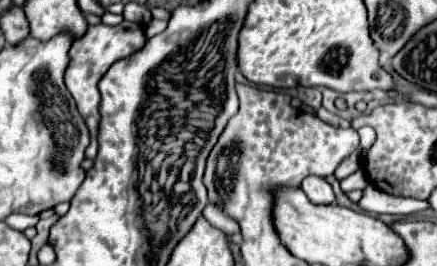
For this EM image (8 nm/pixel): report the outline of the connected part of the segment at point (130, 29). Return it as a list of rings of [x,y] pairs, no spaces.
[[[122,22],[118,26],[106,26],[106,24],[90,26],[88,32],[84,34],[84,38],[72,42],[72,48],[68,52],[70,62],[68,62],[64,80],[66,80],[66,86],[68,86],[70,94],[76,100],[76,106],[78,106],[80,114],[86,118],[86,124],[90,126],[90,146],[86,148],[86,158],[90,158],[90,160],[94,160],[96,154],[98,154],[98,128],[100,128],[100,90],[98,90],[98,82],[116,60],[126,58],[136,50],[142,50],[146,40],[148,38],[146,38],[144,28],[140,24]]]

